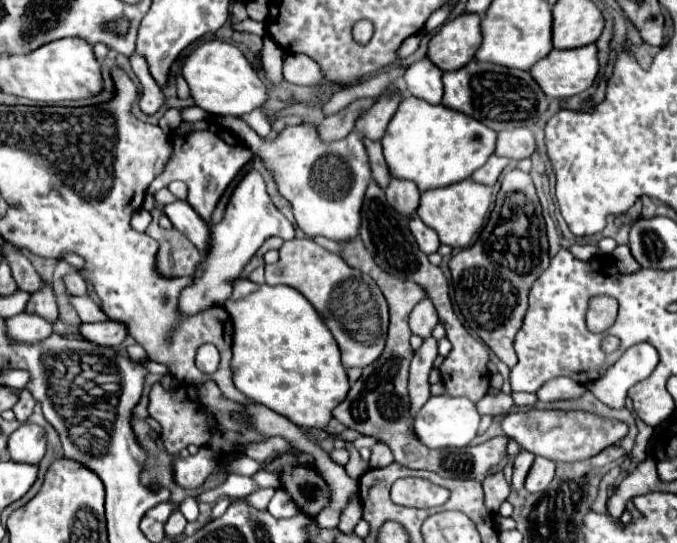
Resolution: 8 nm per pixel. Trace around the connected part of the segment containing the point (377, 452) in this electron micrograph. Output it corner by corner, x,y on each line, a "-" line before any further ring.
375,444
371,448
371,460
369,460
369,468
385,468
387,464
393,462
393,454
385,444

